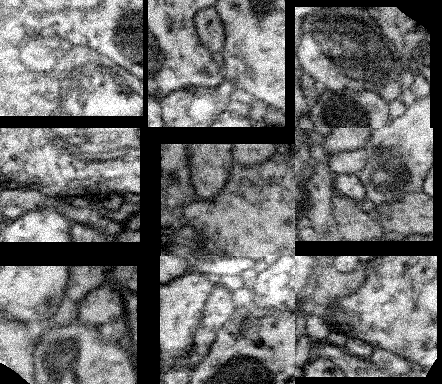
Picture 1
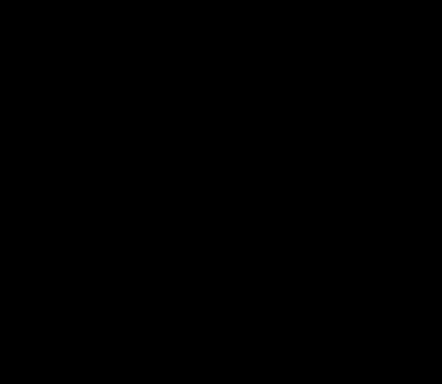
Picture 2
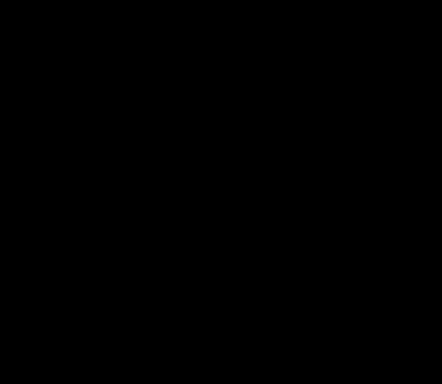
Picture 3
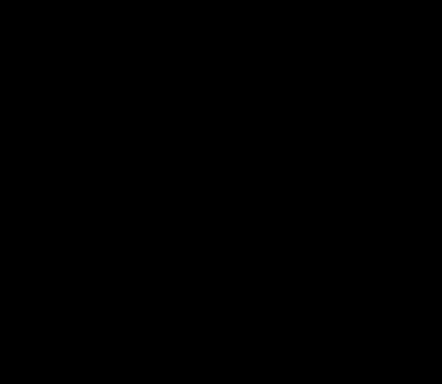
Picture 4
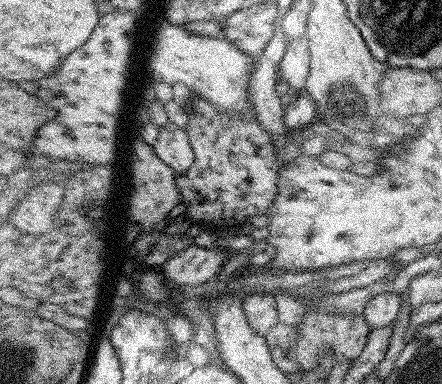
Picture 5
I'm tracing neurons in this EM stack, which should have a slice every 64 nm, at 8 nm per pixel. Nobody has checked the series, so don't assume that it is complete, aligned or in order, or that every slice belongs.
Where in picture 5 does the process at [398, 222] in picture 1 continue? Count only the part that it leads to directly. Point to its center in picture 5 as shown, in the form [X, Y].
[404, 94]

